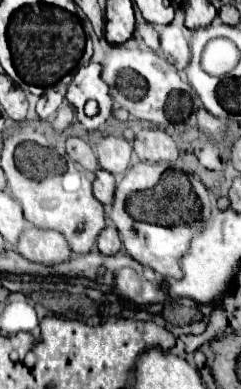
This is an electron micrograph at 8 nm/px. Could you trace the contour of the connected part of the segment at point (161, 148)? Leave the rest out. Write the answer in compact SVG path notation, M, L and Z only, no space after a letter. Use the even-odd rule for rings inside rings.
M160 129L138 131L134 139L134 153L138 155L140 161L150 161L150 163L158 163L158 161L172 163L178 157L174 139ZM146 151L154 151L154 153L146 153Z

